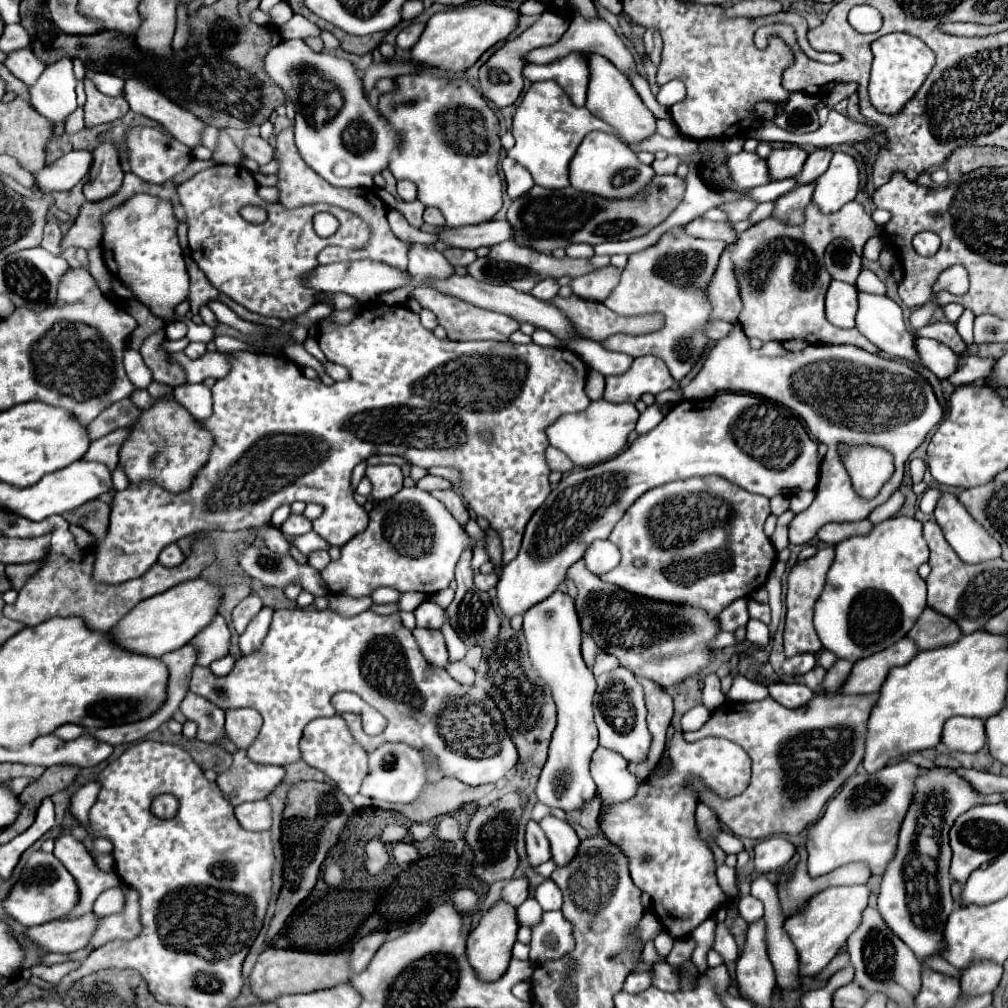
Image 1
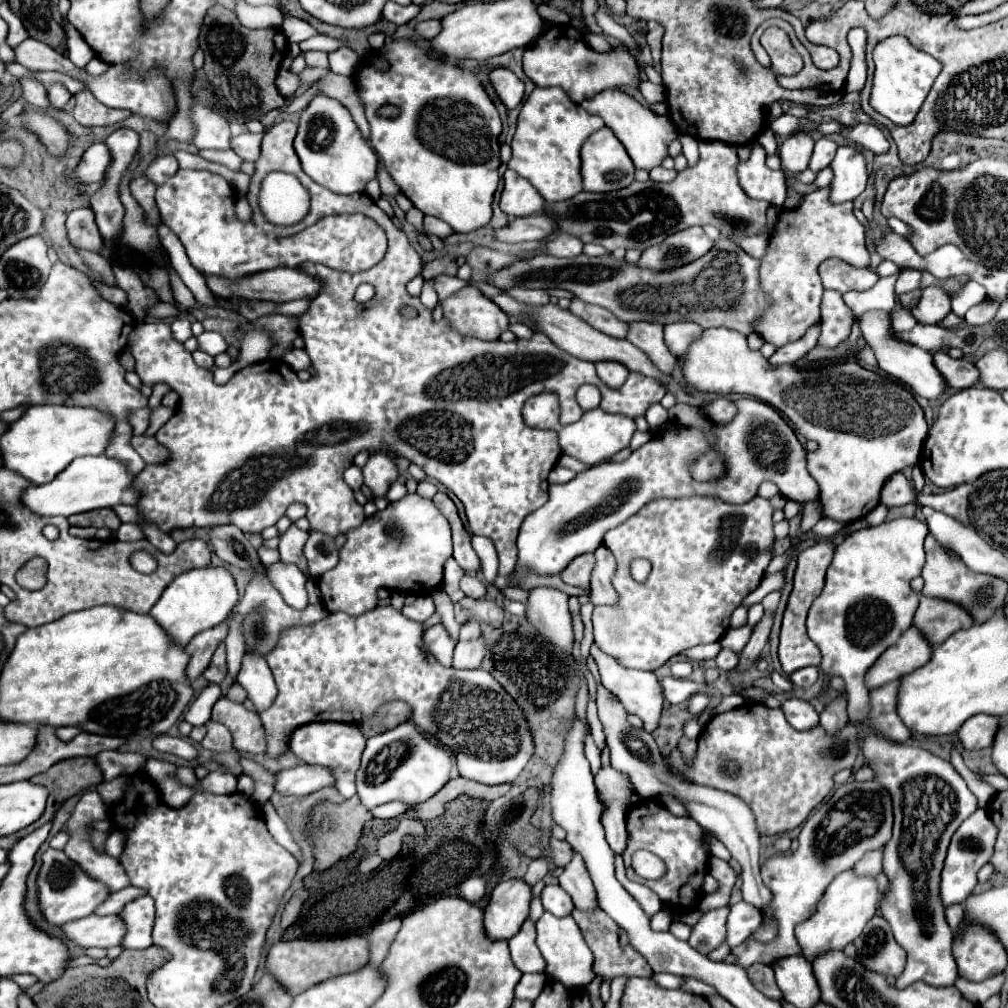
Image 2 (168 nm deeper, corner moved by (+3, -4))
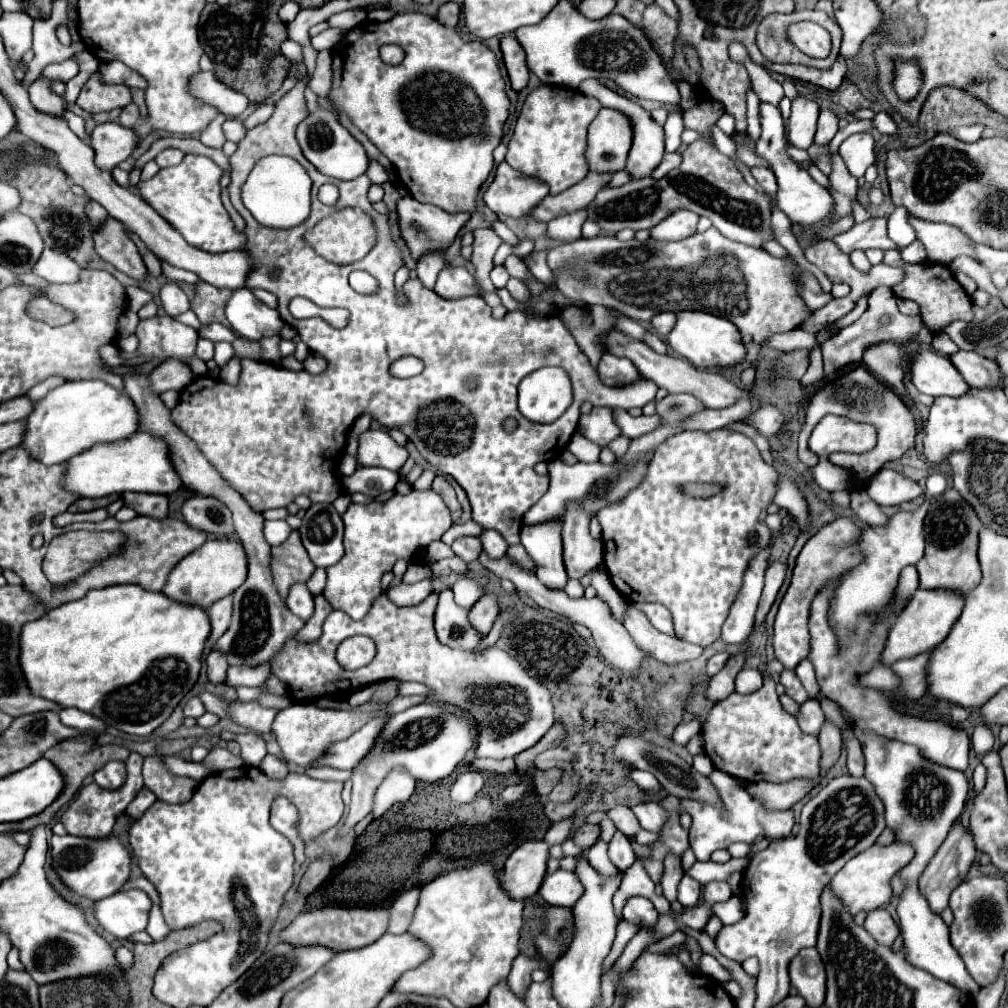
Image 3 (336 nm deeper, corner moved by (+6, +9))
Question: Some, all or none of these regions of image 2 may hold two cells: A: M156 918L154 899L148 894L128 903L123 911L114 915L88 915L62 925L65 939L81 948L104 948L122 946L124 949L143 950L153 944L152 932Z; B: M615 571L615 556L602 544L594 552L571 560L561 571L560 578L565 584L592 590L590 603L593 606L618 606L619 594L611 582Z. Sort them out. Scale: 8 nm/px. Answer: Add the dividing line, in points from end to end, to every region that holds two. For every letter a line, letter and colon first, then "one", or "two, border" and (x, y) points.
A: two, border (118, 913), (126, 925), (126, 933), (119, 943), (120, 945)
B: two, border (594, 552), (595, 563), (589, 576), (589, 587)

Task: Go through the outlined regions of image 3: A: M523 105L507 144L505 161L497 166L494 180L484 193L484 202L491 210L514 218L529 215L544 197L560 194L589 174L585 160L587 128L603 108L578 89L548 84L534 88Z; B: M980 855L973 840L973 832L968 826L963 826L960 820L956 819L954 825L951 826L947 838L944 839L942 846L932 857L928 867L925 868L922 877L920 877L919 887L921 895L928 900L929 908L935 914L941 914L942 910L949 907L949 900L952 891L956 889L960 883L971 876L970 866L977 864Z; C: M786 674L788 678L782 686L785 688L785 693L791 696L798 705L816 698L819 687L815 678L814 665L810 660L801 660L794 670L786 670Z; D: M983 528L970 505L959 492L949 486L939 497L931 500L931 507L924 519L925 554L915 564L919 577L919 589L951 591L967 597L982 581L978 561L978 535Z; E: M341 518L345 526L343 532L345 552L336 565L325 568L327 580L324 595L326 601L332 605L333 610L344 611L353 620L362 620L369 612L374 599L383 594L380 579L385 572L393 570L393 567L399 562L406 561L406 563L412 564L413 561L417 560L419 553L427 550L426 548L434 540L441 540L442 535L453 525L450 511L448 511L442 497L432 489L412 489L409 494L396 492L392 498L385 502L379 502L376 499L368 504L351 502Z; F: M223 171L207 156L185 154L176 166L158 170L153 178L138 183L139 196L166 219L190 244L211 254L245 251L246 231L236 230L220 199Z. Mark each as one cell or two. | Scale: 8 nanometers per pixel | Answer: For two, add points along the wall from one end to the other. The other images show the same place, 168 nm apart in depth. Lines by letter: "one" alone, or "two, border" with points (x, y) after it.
A: two, border (504, 161), (507, 161), (515, 169), (540, 179), (547, 186), (549, 194)
B: one
C: two, border (793, 670), (802, 684), (811, 698)
D: one
E: one
F: one

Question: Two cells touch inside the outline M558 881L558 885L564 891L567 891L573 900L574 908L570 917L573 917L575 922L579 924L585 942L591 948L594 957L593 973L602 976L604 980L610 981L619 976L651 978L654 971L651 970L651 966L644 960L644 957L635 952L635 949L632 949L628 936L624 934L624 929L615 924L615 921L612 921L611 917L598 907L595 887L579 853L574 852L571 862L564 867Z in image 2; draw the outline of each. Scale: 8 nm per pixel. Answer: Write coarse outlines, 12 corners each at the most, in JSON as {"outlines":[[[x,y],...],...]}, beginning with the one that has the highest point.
{"outlines":[[[579,853],[558,885],[580,912],[598,908],[595,887]],[[603,909],[570,917],[594,957],[593,973],[651,978],[624,929]]]}

